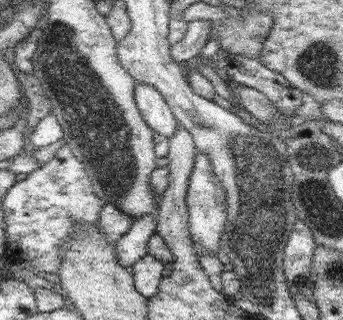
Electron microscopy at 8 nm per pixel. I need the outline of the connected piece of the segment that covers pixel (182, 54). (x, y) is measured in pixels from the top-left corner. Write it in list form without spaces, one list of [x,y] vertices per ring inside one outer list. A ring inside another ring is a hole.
[[[197,20],[188,24],[188,30],[183,39],[171,45],[170,56],[172,60],[183,66],[197,60],[201,48],[209,42],[211,31],[209,21]]]

